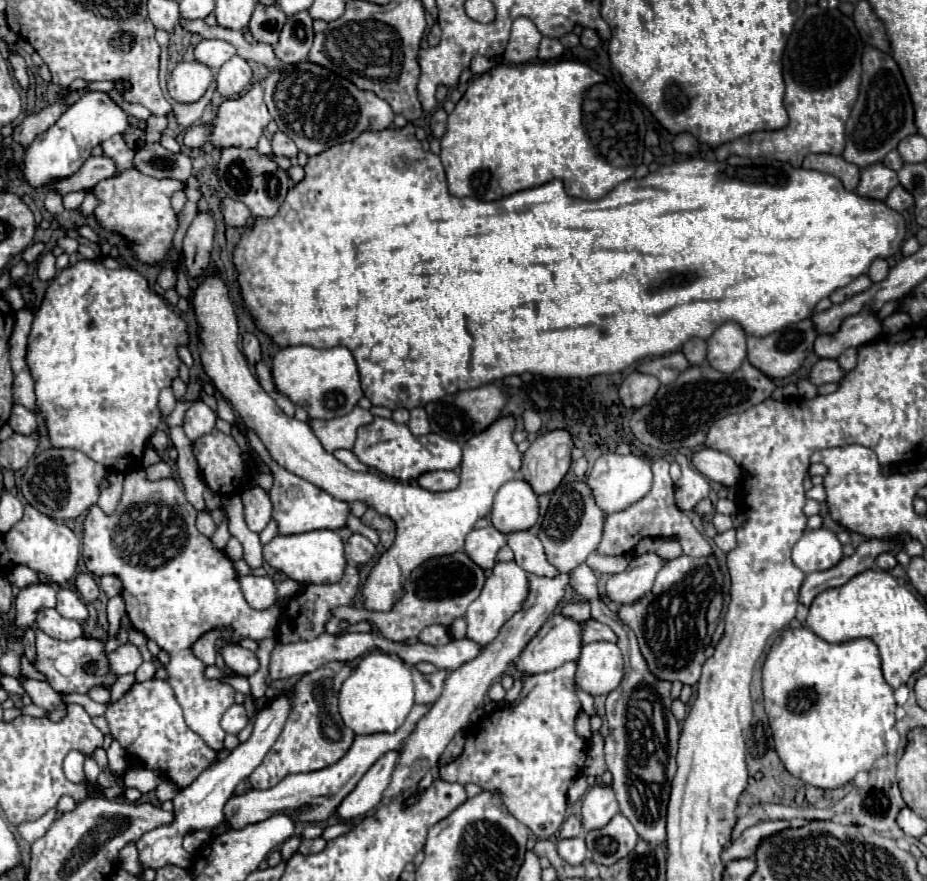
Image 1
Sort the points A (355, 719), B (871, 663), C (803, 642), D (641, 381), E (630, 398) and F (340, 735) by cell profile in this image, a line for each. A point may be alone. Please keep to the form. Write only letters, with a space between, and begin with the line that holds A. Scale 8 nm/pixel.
A
B C
D E
F

